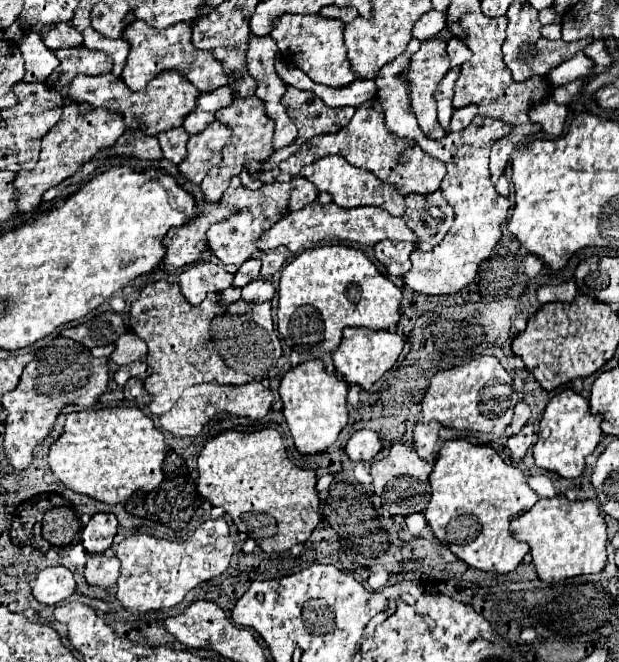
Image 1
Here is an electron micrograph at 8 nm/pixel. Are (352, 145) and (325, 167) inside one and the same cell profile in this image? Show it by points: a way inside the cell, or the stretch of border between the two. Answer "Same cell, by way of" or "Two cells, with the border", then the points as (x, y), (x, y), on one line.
Two cells, with the border (299, 174), (307, 165), (311, 165), (313, 161), (320, 159), (322, 156), (337, 154), (345, 158), (351, 165), (367, 169), (376, 177)

